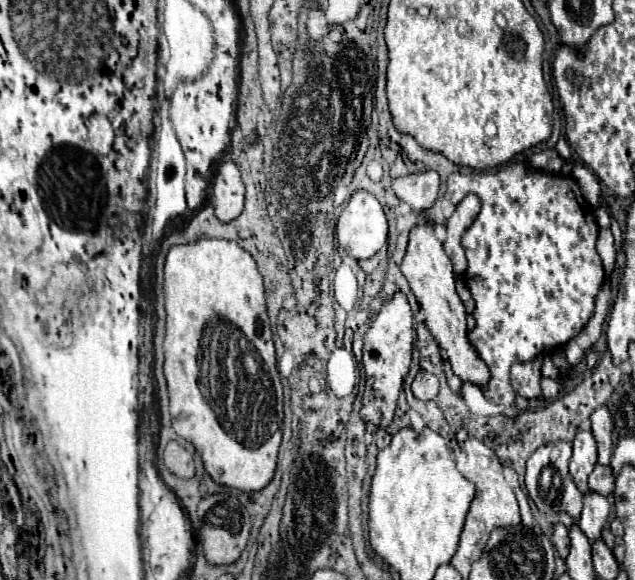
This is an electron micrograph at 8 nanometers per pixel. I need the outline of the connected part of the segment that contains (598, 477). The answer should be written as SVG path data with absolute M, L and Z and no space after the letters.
M596 466L592 470L592 474L588 476L588 488L590 492L598 492L598 494L612 494L614 492L614 476L612 476L612 468L610 466Z

